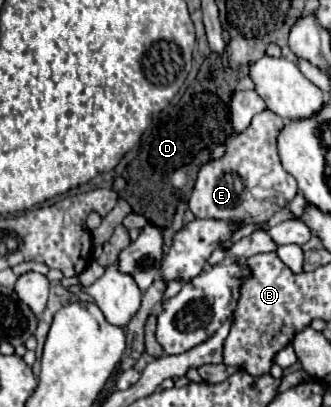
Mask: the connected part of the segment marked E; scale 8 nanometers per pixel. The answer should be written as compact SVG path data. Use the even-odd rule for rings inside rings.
M264 110L252 118L244 132L226 138L226 154L206 162L198 172L192 196L188 200L188 206L196 218L218 218L244 224L266 222L294 200L298 190L296 180L282 168L276 150L276 136L282 126L284 120L278 114ZM256 188L270 190L270 194L266 198L256 198Z

